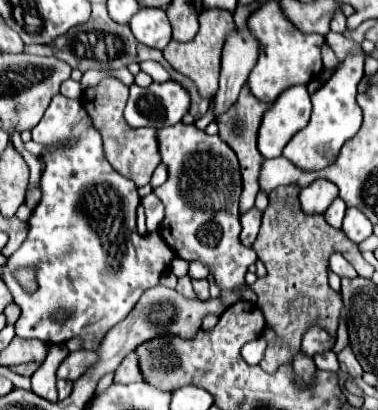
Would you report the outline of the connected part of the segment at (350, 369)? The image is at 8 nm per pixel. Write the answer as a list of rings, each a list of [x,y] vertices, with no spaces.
[[[346,345],[346,347],[338,353],[338,361],[340,361],[340,369],[346,371],[350,377],[358,379],[358,377],[362,375],[362,367],[360,367],[360,363],[356,361],[356,357],[352,355],[350,345]]]

